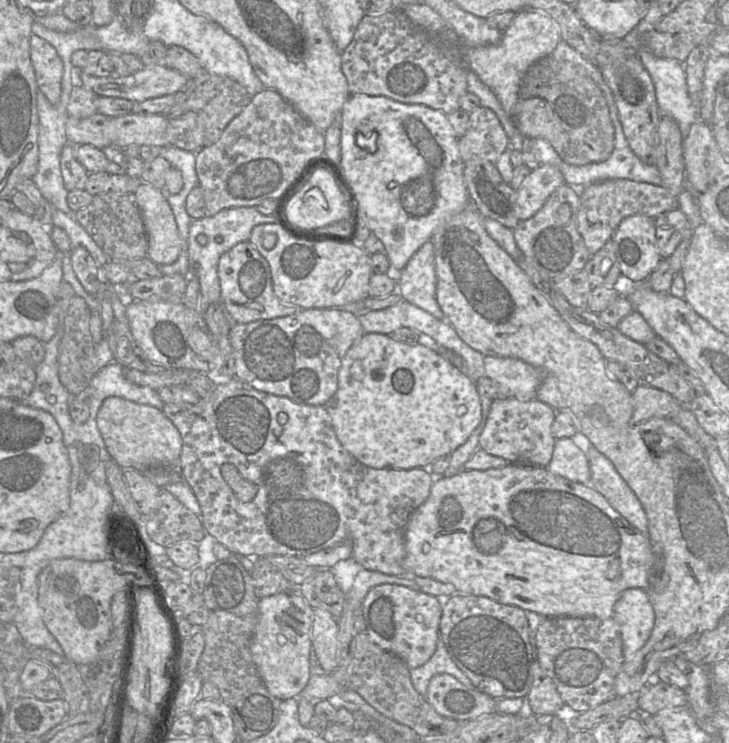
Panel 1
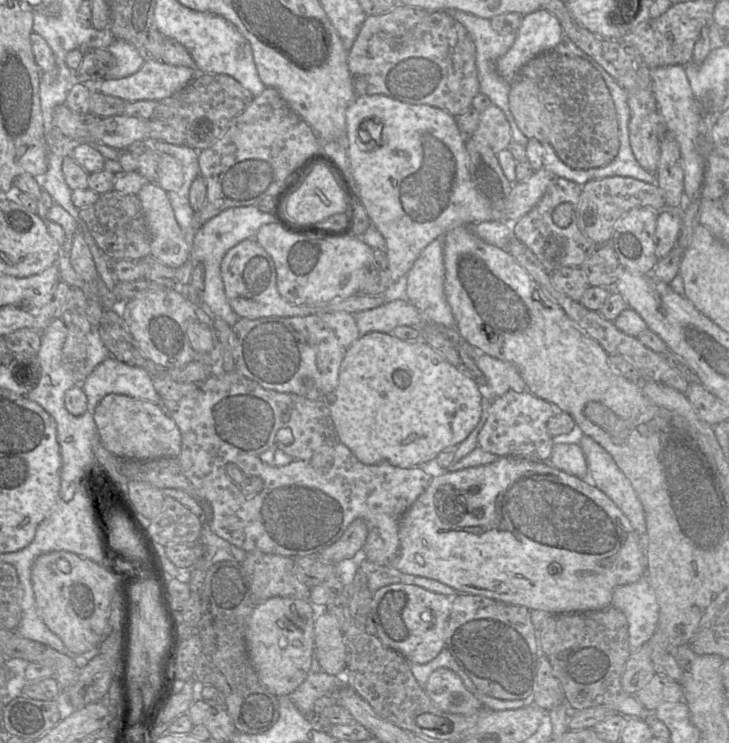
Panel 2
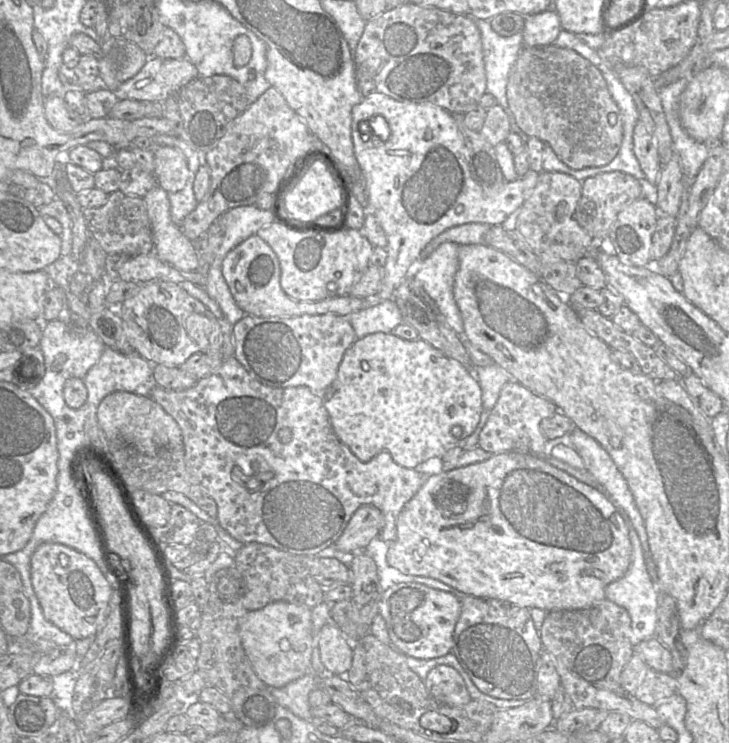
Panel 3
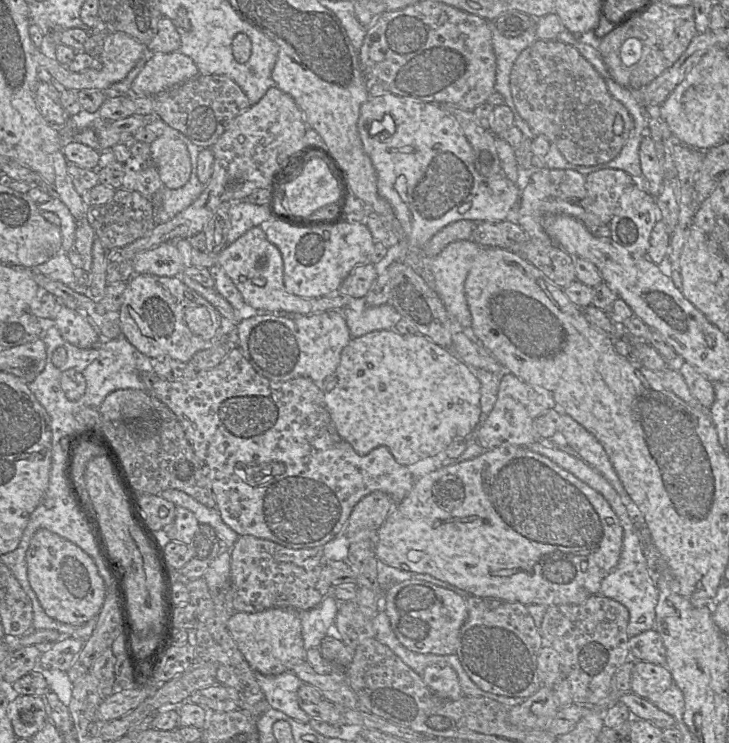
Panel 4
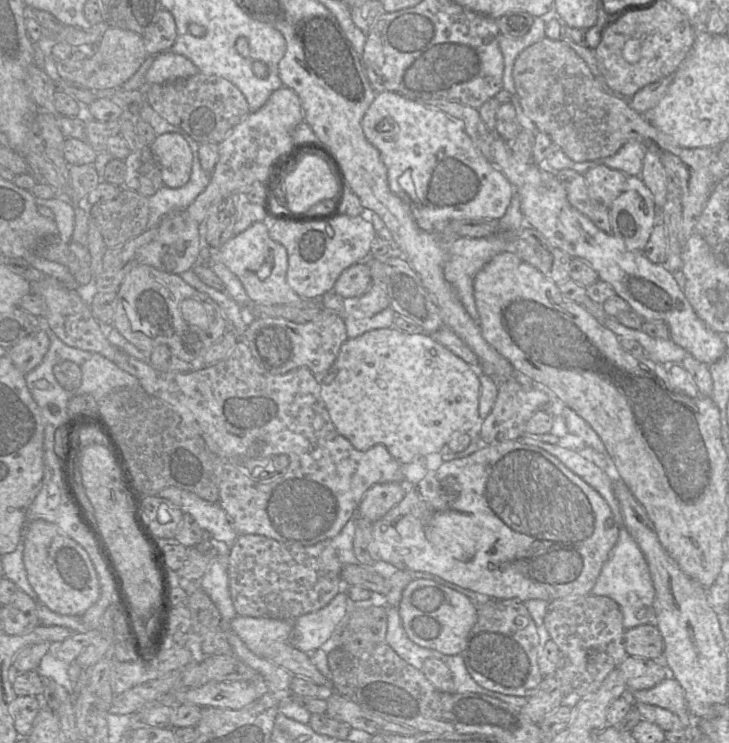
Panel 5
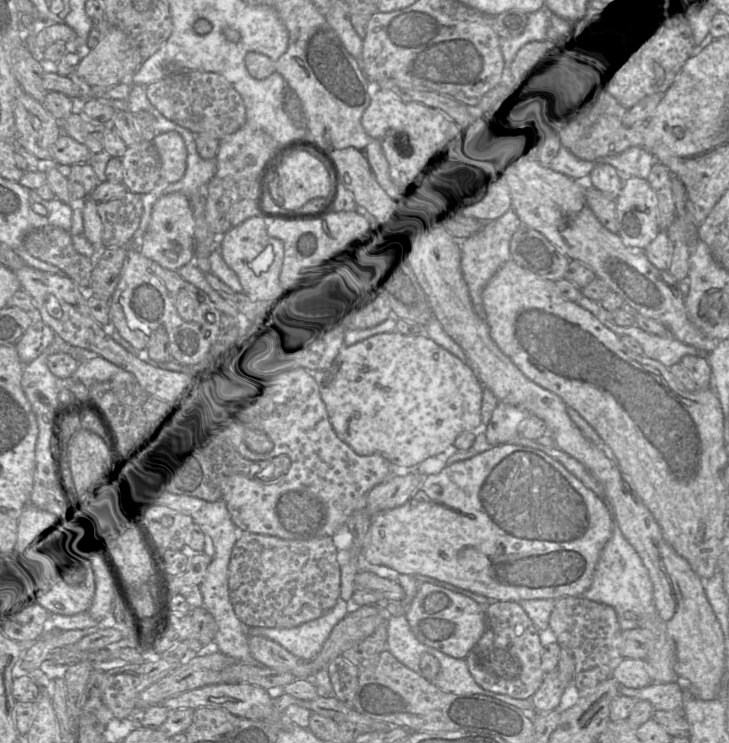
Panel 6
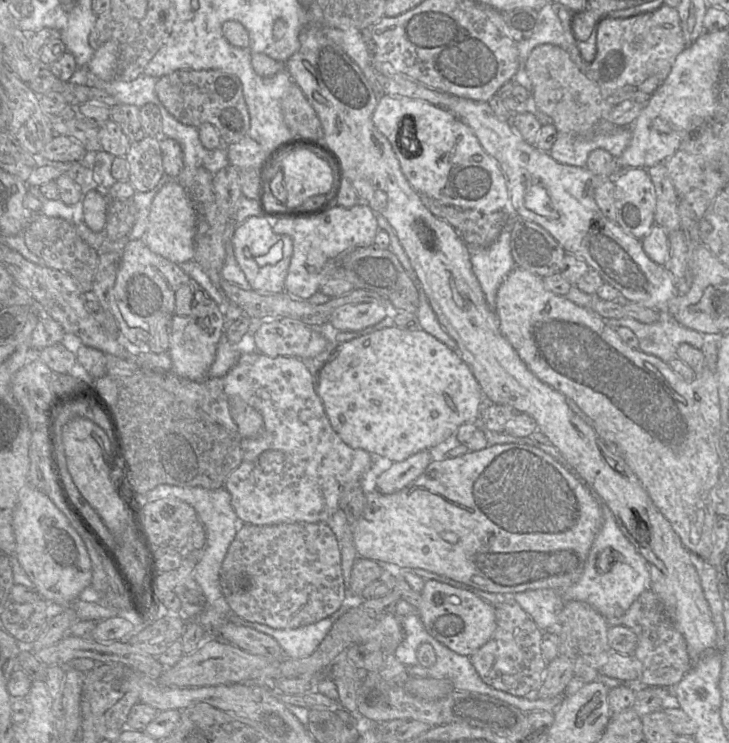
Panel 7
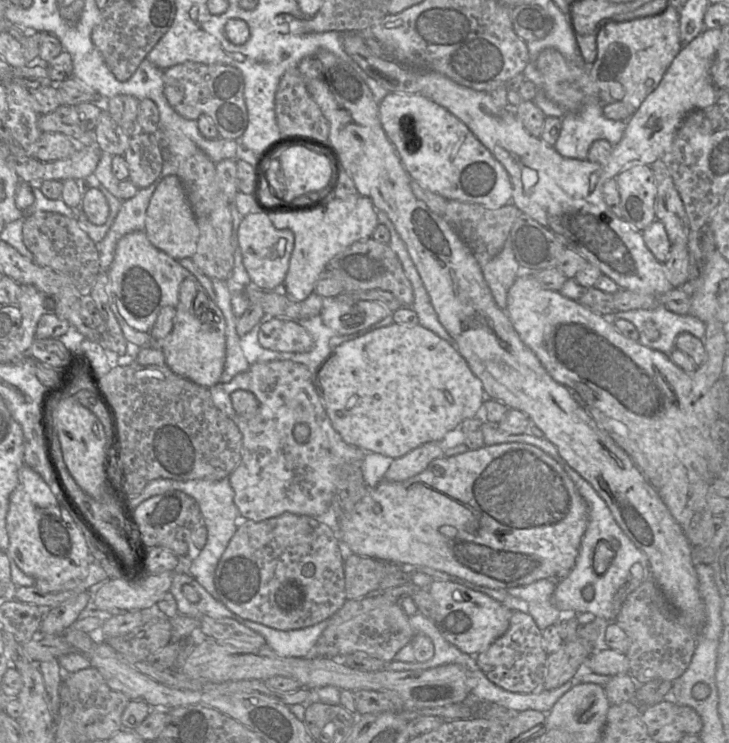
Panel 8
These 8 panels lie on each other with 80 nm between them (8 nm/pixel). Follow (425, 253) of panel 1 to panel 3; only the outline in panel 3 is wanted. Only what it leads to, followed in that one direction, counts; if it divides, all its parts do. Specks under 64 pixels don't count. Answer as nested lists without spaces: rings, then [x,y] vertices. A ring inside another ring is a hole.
[[[445,242],[413,269],[414,283],[421,286],[436,303],[447,325],[461,337],[464,325],[454,299],[454,279],[458,269],[459,245]]]

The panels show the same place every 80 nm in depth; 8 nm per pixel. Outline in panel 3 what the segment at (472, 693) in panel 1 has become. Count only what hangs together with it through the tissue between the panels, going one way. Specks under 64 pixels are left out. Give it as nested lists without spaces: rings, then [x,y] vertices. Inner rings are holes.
[[[448,665],[432,668],[424,680],[424,685],[436,701],[451,707],[462,706],[472,700],[462,677]]]

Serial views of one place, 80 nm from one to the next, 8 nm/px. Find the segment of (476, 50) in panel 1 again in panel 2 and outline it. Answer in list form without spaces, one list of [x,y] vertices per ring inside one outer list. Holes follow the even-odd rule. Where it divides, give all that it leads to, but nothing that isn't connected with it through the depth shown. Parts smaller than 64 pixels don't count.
[[[539,9],[524,15],[514,43],[496,61],[498,74],[510,83],[524,64],[542,52],[553,50],[562,36],[559,20],[548,10]]]

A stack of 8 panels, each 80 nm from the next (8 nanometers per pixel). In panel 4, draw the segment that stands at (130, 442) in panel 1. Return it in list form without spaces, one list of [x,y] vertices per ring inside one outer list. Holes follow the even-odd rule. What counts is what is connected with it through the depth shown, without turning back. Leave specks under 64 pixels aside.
[[[122,389],[108,394],[99,412],[107,421],[175,417],[166,405],[142,390]]]

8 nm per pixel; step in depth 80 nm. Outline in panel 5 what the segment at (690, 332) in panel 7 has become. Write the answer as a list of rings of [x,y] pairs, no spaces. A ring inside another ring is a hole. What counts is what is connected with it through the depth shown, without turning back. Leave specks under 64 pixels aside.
[[[606,316],[601,324],[619,338],[637,341],[644,350],[644,357],[659,364],[681,364],[681,361],[689,354],[670,339],[655,339],[644,333],[641,329],[636,330],[621,325],[615,320],[614,316]]]

